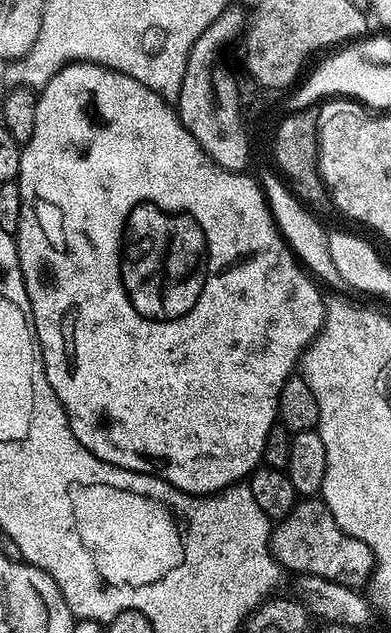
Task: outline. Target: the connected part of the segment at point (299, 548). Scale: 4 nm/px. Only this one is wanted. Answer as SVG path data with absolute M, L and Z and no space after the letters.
M303 498L295 509L271 529L271 555L280 569L299 572L300 577L316 576L346 588L363 590L375 574L375 555L365 542L345 534L326 504L319 498Z

